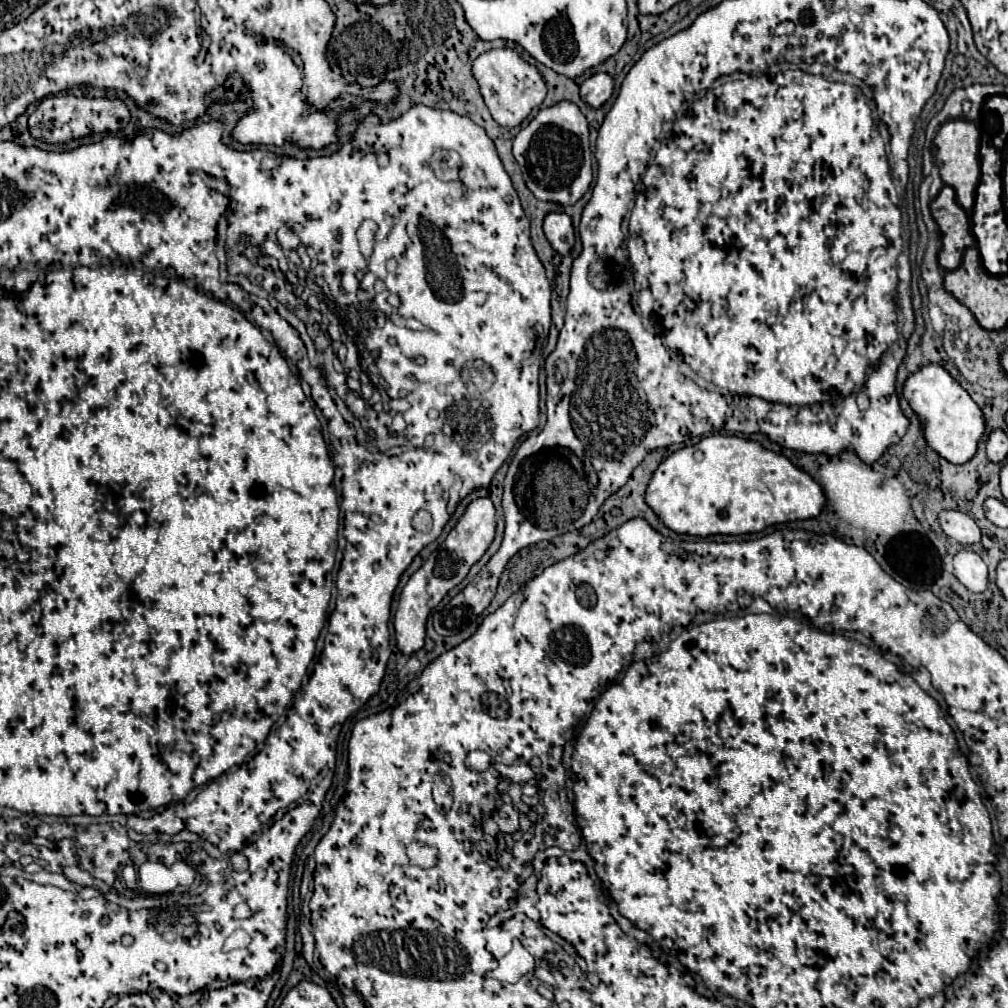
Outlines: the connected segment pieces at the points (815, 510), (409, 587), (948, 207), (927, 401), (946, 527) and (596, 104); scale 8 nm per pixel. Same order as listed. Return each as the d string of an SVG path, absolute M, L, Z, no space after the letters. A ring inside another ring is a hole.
M709 435L669 455L653 473L645 499L665 527L695 537L759 533L769 525L817 517L825 505L823 489L787 457L729 435Z
M477 499L469 503L467 511L459 519L459 523L453 527L453 531L447 535L443 545L429 555L429 559L423 563L419 571L415 571L409 579L409 583L401 591L399 607L395 613L395 639L397 647L403 655L411 655L419 651L425 643L425 623L433 607L441 603L441 599L457 587L469 573L469 569L483 557L483 553L489 549L491 541L495 537L495 507L489 499Z
M943 185L939 195L931 203L931 215L943 233L943 247L939 251L939 265L947 271L955 269L961 263L961 257L967 247L975 243L971 233L969 215L957 205L955 191L949 185Z
M925 365L917 373L909 375L903 385L903 395L921 421L927 445L939 453L939 457L957 465L967 463L975 455L977 443L985 431L981 409L941 365Z
M941 511L939 525L947 537L955 539L961 545L973 545L973 543L979 543L979 539L981 539L981 531L979 531L977 523L967 513Z
M595 73L581 85L581 99L593 107L599 109L613 93L613 79L607 73Z

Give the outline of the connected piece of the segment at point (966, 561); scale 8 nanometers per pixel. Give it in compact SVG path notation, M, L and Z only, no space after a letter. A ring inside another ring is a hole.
M961 549L953 557L953 567L955 567L955 577L973 593L981 593L987 589L987 565L983 559L973 553Z

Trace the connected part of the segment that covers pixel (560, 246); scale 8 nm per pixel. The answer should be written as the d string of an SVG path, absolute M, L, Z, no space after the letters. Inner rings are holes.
M549 213L545 217L543 229L545 229L545 235L547 235L551 247L559 255L565 257L565 255L571 253L571 249L575 245L575 233L573 233L573 225L571 225L569 215L565 215L565 213Z

